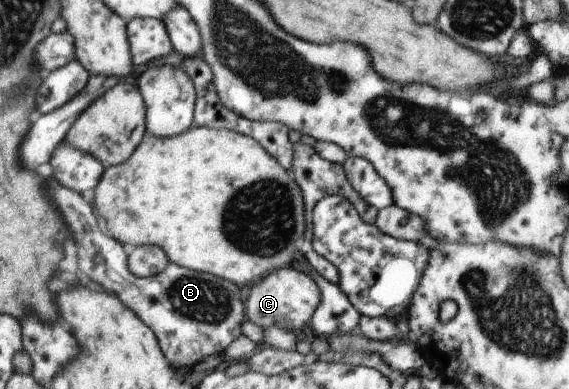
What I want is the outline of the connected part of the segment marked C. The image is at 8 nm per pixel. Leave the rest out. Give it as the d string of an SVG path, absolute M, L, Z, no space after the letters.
M282 267L266 278L260 279L260 283L247 286L245 290L244 304L248 321L262 329L266 327L278 327L288 331L298 329L300 325L306 323L308 317L312 317L321 302L318 285L299 267Z

